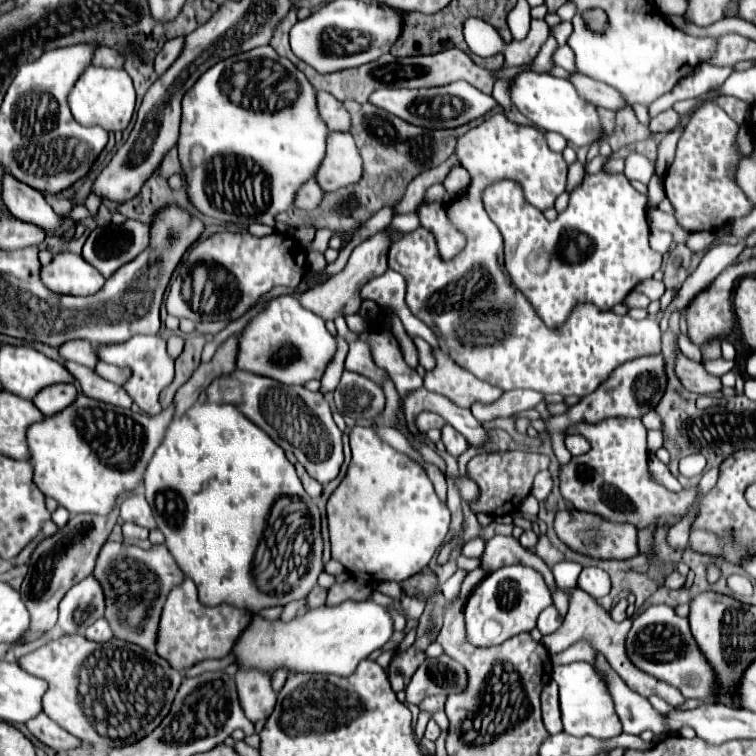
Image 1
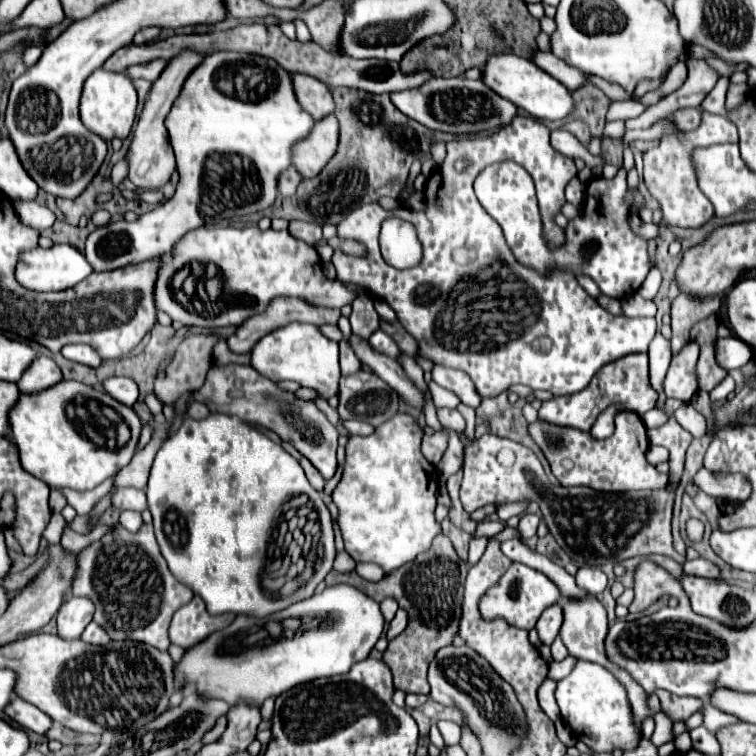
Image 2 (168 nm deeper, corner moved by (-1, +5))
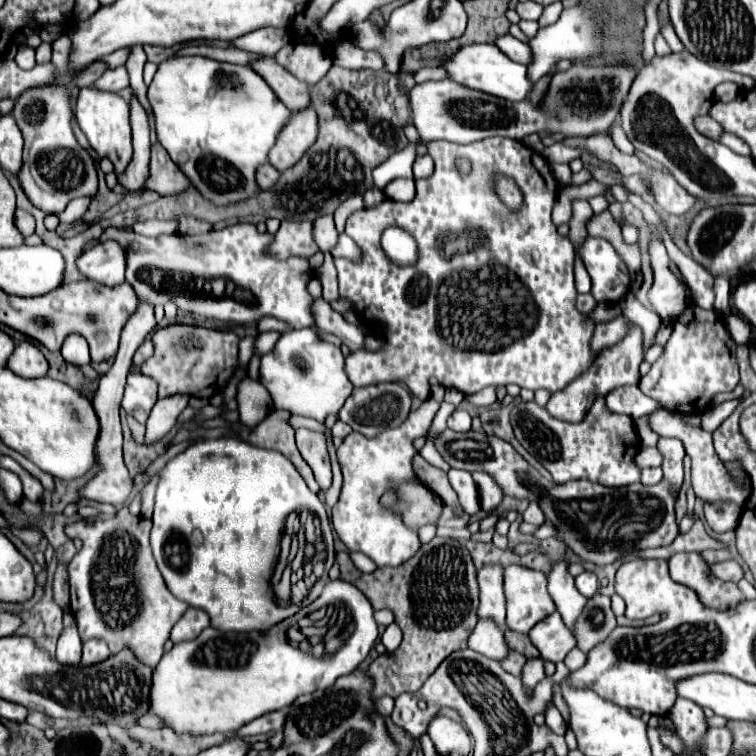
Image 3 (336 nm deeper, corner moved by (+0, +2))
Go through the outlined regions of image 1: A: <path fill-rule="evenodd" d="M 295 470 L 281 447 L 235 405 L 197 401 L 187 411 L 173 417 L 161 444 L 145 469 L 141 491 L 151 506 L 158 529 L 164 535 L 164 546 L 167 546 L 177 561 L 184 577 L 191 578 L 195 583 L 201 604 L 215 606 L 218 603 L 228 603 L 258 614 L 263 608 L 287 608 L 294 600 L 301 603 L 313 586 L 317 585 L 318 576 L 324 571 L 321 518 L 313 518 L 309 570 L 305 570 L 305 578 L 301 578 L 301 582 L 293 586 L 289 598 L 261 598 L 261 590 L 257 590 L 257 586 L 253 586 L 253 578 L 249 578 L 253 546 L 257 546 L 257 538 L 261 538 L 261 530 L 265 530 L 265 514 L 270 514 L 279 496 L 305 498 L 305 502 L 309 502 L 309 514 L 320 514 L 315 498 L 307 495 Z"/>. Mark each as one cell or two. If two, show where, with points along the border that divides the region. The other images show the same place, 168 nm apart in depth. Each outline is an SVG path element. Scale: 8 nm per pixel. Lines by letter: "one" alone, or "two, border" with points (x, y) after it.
A: one

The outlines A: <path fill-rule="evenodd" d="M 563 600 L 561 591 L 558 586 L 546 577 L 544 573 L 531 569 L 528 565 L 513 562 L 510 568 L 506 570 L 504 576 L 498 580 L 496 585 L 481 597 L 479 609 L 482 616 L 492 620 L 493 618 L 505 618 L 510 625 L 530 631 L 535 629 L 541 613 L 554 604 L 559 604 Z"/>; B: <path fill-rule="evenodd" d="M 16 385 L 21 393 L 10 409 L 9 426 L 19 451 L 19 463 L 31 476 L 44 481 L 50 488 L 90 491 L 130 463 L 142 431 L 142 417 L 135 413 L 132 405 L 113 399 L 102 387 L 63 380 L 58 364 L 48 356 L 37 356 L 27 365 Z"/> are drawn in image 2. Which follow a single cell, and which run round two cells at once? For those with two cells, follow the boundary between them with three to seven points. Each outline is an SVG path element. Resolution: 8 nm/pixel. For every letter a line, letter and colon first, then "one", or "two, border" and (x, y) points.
A: one
B: two, border (63, 380), (37, 391), (21, 393)

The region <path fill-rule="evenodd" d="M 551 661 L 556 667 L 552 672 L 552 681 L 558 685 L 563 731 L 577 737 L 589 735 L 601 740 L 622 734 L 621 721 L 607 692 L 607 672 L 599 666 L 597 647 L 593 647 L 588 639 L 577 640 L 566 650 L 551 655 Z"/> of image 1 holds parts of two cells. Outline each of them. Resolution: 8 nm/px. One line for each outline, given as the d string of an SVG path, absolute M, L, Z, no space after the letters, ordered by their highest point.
M588 639L577 640L577 642L568 646L566 650L562 650L562 652L557 653L557 655L551 655L551 661L555 667L575 661L587 662L592 669L596 671L598 677L602 678L602 681L607 682L607 672L599 666L597 647L593 647Z
M583 661L558 665L552 672L552 681L558 685L558 697L562 714L563 731L582 737L593 736L601 740L622 734L622 725L614 710L614 702L607 692L607 682L598 677L590 664Z

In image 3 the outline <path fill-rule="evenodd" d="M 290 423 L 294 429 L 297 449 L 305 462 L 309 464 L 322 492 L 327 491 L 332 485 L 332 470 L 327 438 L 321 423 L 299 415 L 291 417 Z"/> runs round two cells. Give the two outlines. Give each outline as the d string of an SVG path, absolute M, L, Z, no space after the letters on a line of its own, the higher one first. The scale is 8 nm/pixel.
M294 415L294 417L290 418L290 423L293 429L307 428L309 430L314 430L316 432L323 433L323 428L321 428L321 423L309 417Z
M307 428L294 429L294 438L297 449L307 464L309 464L315 481L322 492L332 485L331 460L327 447L326 434Z

